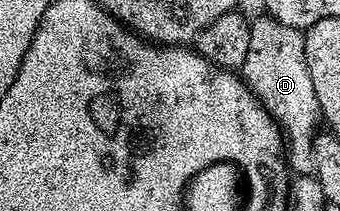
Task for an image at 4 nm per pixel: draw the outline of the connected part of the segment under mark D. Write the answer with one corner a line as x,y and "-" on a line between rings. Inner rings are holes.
267,16
254,18
250,23
247,57
240,74
253,95
279,124
286,141
289,169
295,175
308,176
314,173
314,137
321,112
312,76
308,74
304,42
305,35
294,27
283,26

